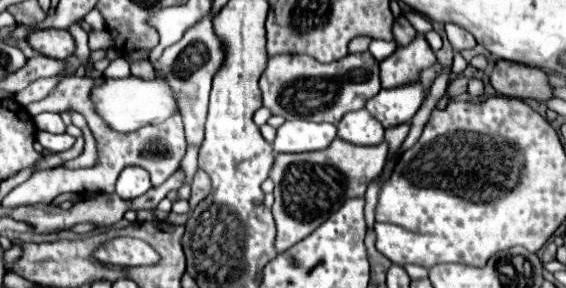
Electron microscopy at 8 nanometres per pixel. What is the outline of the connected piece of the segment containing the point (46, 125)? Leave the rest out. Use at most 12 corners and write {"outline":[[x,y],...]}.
{"outline":[[40,113],[34,123],[40,131],[64,133],[58,113]]}

